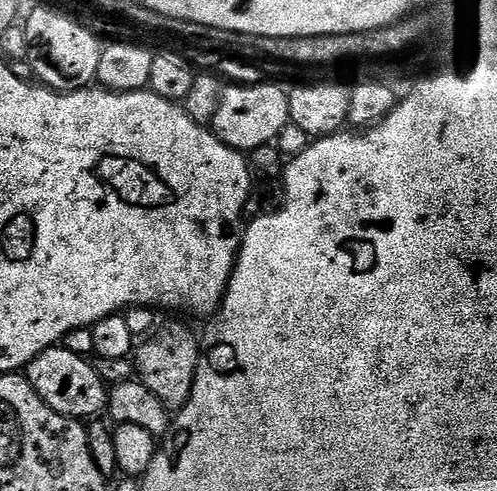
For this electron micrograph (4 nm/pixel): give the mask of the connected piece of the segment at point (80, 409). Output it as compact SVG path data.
M61 347L45 349L36 359L32 359L24 370L24 376L32 383L36 395L65 417L75 419L94 419L105 410L108 400L108 385L94 370L93 360L80 354L73 354Z

